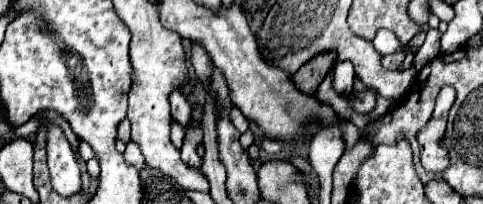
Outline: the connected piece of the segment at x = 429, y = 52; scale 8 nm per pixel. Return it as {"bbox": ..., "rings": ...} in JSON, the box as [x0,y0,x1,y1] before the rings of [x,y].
{"bbox":[415,30,441,70],"rings":[[[429,30],[427,32],[425,44],[421,46],[421,50],[415,56],[415,70],[421,70],[425,64],[429,64],[433,58],[437,58],[437,54],[439,54],[439,38],[441,38],[439,30]]]}

